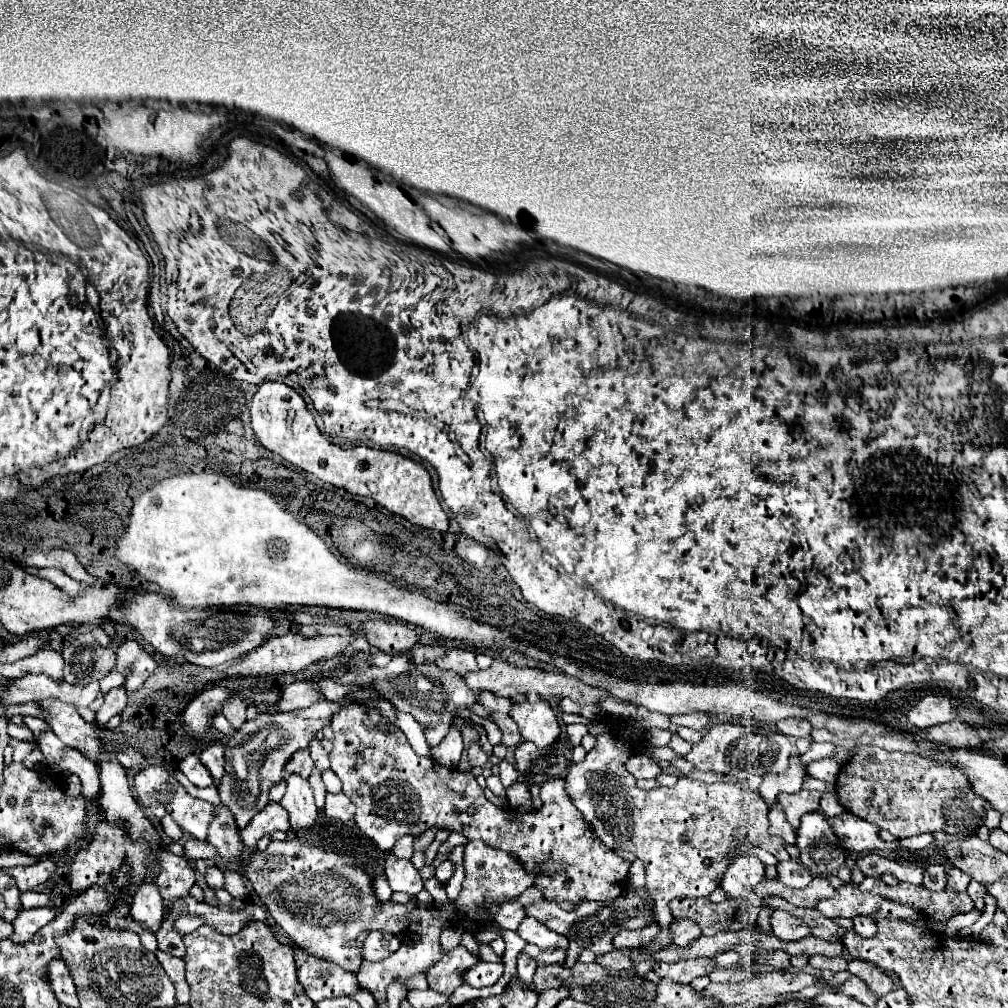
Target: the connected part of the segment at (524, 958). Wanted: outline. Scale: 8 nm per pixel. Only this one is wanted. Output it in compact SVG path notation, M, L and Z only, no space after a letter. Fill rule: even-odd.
M521 954L519 960L517 960L517 972L519 972L519 978L527 984L533 982L533 974L537 970L537 962L533 962L533 958L529 958L527 954Z

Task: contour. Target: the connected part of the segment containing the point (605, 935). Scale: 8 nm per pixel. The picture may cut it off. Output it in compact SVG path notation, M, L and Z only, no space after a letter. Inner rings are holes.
M633 890L623 892L617 900L611 900L605 906L601 906L601 902L579 904L573 912L565 912L549 900L541 900L541 902L535 902L535 904L527 904L525 906L525 916L533 916L535 920L545 924L553 932L569 936L573 942L577 942L581 948L591 950L595 956L603 956L603 954L613 950L611 940L617 934L617 930L643 928L643 926L647 926L647 922L653 922L653 912L651 912L649 904L645 900L641 900Z

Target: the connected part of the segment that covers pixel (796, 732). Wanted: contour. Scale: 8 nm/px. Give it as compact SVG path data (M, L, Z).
M781 720L781 722L777 722L775 726L777 726L777 730L781 730L783 734L811 740L811 736L809 736L811 724L809 724L807 720Z

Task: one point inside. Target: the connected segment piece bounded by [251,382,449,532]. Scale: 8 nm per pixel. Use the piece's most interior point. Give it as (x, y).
(282, 423)

